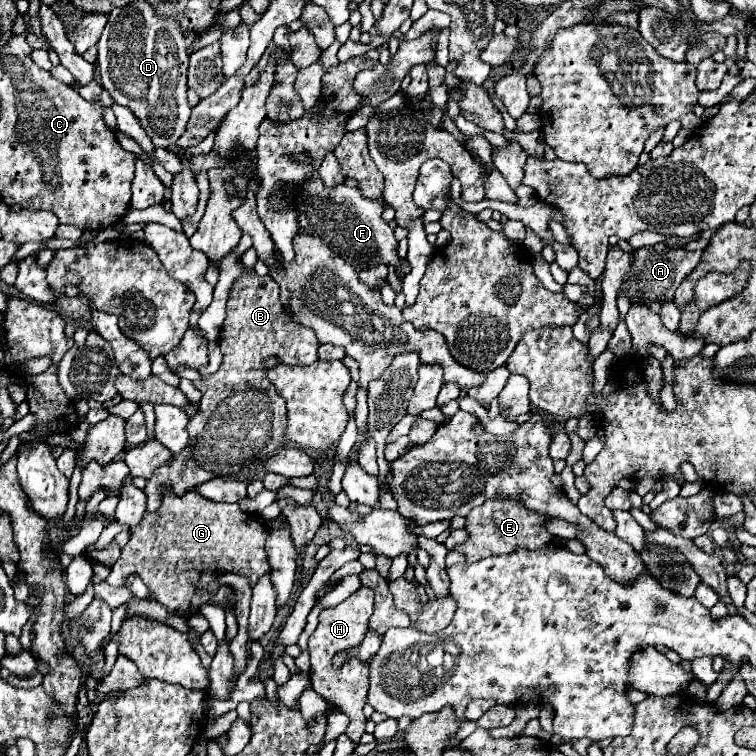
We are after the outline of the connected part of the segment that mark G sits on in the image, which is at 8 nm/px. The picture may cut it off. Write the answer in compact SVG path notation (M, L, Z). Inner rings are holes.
M164 488L160 508L156 512L144 512L140 524L132 530L130 542L122 548L122 558L126 558L128 564L136 565L136 574L152 590L154 598L166 606L168 612L180 616L198 614L198 608L204 602L214 602L222 608L234 606L234 590L230 586L222 584L218 594L210 598L208 584L228 572L246 576L252 584L256 584L260 576L270 572L264 550L268 528L260 522L262 520L258 516L240 512L238 504L212 502L200 496L196 490L176 496ZM204 556L212 558L218 568L204 568ZM196 588L200 588L200 592L196 592Z

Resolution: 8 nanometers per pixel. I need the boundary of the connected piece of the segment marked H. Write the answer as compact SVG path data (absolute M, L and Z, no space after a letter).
M360 588L354 596L350 596L348 600L344 600L342 604L334 606L334 608L324 608L320 612L318 618L318 628L314 630L314 634L308 640L308 648L310 648L310 682L312 688L328 702L332 704L336 710L342 710L344 714L350 716L350 726L346 730L346 736L352 742L358 742L360 736L364 734L364 726L366 726L366 716L362 712L364 704L366 704L366 694L368 694L368 682L370 682L370 674L368 674L368 662L358 660L358 658L350 658L346 660L338 670L332 666L332 658L338 652L344 650L352 650L356 646L362 644L366 632L368 632L368 620L374 612L374 592L370 588Z

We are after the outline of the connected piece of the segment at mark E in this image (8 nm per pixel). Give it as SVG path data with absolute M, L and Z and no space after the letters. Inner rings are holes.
M492 498L486 500L482 506L476 506L466 516L466 532L468 540L464 544L458 544L456 550L466 554L468 562L476 562L488 556L500 556L510 554L516 548L542 548L552 542L552 534L544 528L544 524L552 520L548 514L532 512L520 500L508 500L508 498Z

